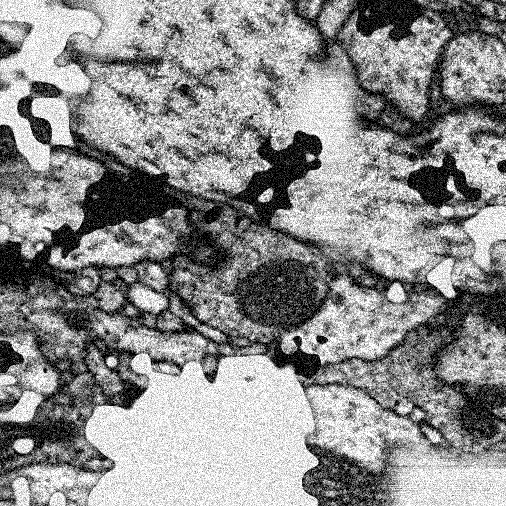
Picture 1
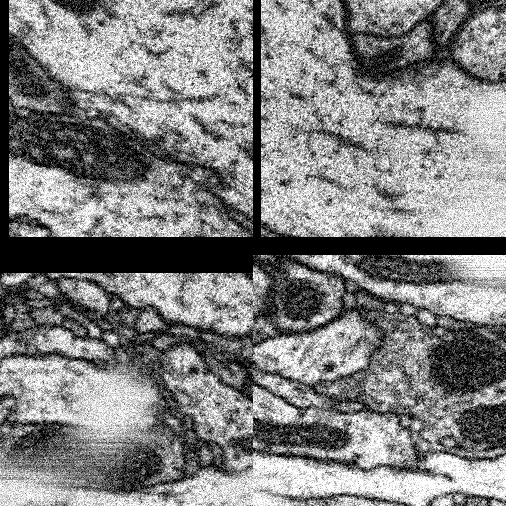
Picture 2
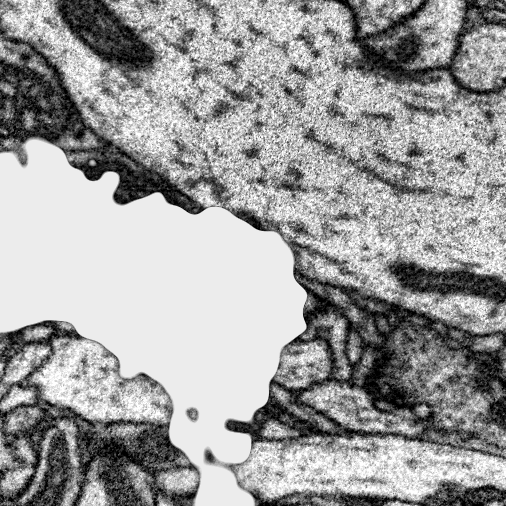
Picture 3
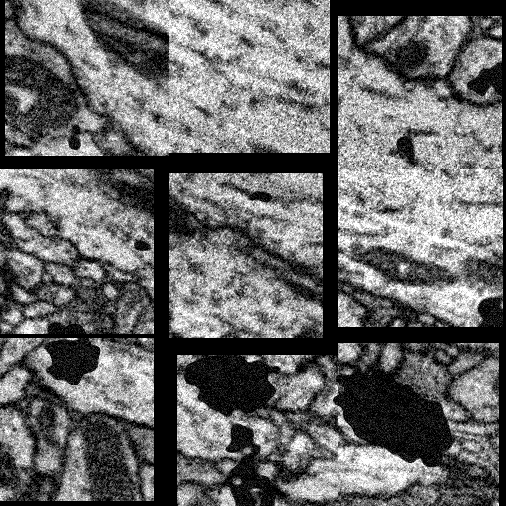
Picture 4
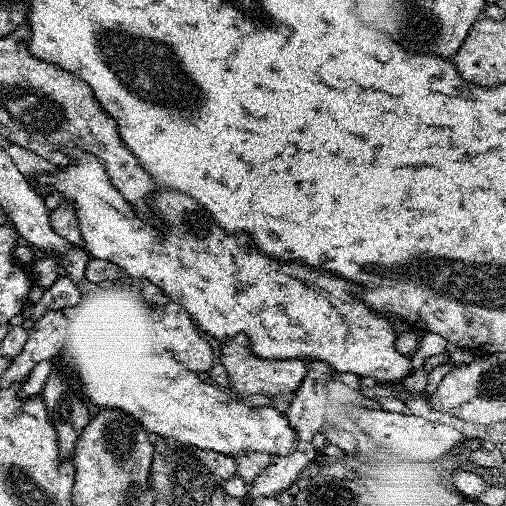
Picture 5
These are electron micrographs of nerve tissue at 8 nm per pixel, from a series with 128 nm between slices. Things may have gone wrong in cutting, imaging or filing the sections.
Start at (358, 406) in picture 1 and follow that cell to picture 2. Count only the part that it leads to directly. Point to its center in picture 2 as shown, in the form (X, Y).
(250, 434)

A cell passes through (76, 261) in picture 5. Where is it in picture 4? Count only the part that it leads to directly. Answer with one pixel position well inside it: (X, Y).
(61, 274)

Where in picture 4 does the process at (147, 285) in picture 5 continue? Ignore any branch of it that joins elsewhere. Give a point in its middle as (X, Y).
(133, 299)

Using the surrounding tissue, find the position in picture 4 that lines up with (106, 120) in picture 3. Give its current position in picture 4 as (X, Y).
(110, 107)

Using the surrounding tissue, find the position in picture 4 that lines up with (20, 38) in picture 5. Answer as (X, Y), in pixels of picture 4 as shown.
(24, 25)

